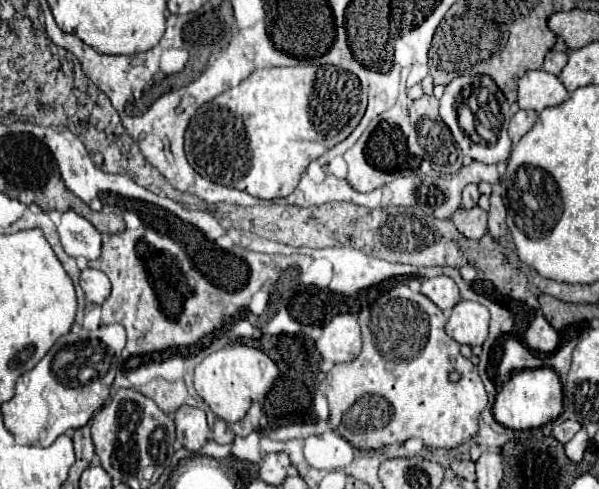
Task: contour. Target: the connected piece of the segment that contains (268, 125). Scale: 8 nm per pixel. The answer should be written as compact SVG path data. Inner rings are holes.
M334 65L258 69L238 87L224 91L214 101L204 103L196 111L186 129L186 159L196 173L218 185L234 187L266 201L286 197L298 187L300 177L310 161L318 159L330 147L344 141L360 123L364 111L366 95L360 89L358 77L346 69Z

